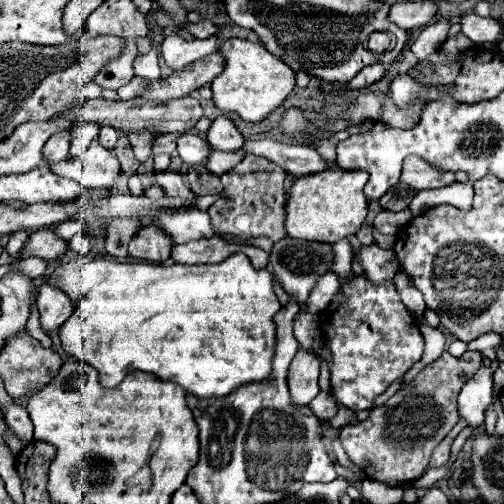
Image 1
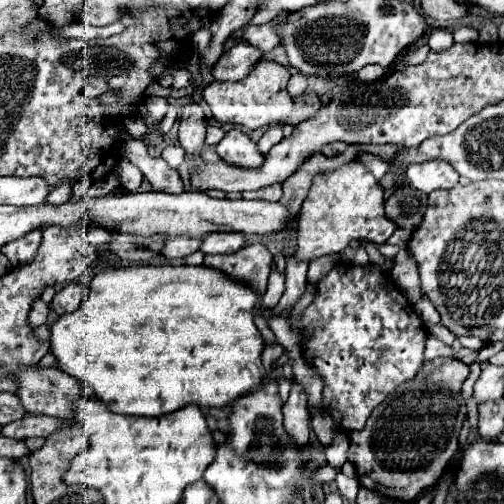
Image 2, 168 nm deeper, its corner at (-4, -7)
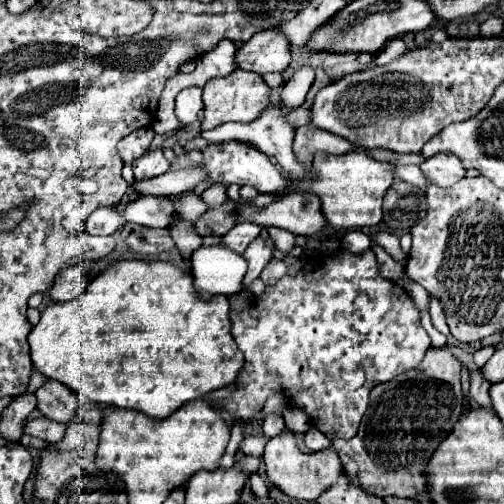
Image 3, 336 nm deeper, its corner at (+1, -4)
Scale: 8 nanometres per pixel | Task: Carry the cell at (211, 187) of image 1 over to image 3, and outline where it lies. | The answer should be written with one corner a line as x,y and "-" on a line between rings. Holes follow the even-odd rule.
221,184
211,186
209,190
203,192
201,198
203,198
203,202
205,202
209,208
217,208
217,206
225,204
225,200
227,200
227,188
221,186

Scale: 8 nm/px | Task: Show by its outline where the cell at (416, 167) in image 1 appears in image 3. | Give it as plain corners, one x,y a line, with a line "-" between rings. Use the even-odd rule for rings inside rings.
439,152
433,158
425,160
421,164
421,170
427,174
429,182
437,186
453,186
465,176
465,166
461,160
457,160
457,156
449,152

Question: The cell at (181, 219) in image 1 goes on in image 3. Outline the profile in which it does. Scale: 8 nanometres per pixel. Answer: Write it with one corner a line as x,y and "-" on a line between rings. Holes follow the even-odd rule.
241,224
233,226
225,236
223,236
223,246
235,250
235,252
245,252
245,248
259,236
261,226
259,224

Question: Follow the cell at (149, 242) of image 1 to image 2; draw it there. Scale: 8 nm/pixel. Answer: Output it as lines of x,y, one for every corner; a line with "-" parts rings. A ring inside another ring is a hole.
170,237
162,247
162,255
166,259
182,259
194,251
198,251
202,239
200,237

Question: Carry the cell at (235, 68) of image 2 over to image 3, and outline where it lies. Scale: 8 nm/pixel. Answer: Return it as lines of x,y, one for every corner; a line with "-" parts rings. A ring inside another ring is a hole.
279,28
257,32
257,36
239,46
235,58
243,70
257,74
283,72
291,64
291,44

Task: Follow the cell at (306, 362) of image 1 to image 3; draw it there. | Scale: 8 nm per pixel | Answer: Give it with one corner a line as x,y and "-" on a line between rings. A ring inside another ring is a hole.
285,430
281,436
275,436
267,442
263,460
265,460
265,474
271,482
271,486
275,486
277,490
281,490
283,494
287,494
291,498
299,498
299,500
307,500
307,502
315,502
321,496
321,492
325,492
333,482
337,482
337,478
341,476
341,470
343,470
332,446
318,452
318,458
315,455
303,454
297,446
295,434
289,430

